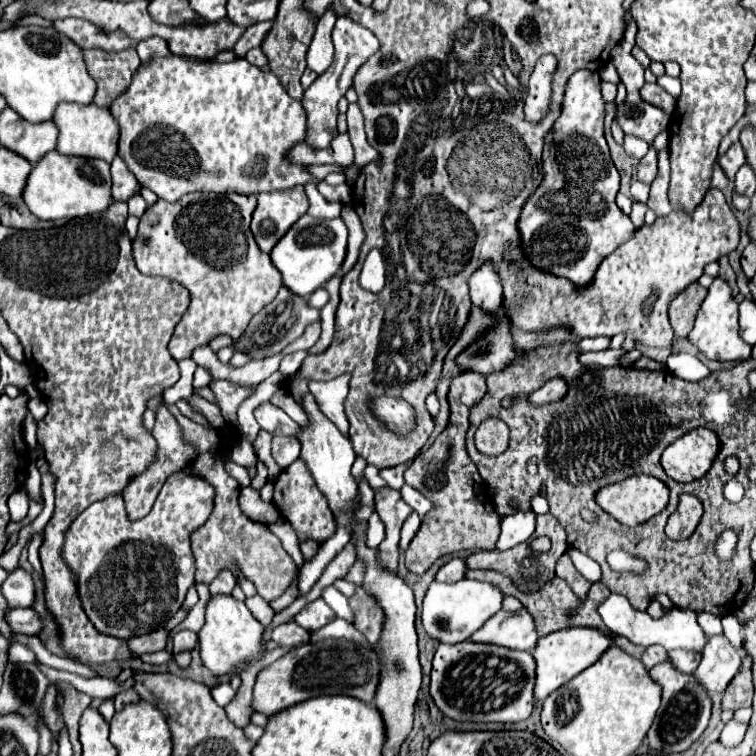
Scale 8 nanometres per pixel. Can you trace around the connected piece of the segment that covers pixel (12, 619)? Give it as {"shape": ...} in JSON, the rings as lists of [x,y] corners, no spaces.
{"shape":[[[15,608],[7,612],[9,626],[17,634],[27,634],[27,636],[39,636],[43,630],[43,622],[39,614],[33,608]]]}

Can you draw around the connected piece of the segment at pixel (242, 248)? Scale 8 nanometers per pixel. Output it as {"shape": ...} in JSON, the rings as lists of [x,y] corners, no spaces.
{"shape":[[[197,192],[187,194],[177,202],[157,200],[153,206],[145,210],[139,222],[137,238],[133,240],[133,260],[141,274],[149,276],[165,276],[177,280],[191,292],[191,304],[175,326],[175,332],[169,342],[169,352],[175,360],[191,358],[193,348],[207,346],[215,336],[227,334],[233,338],[233,344],[243,336],[249,320],[269,304],[279,288],[281,288],[281,274],[273,268],[269,254],[261,252],[251,230],[251,214],[257,206],[257,196],[243,196],[243,194],[213,194],[213,192]]]}

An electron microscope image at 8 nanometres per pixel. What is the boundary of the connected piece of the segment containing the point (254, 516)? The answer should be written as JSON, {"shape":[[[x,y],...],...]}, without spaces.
{"shape":[[[251,486],[241,488],[239,504],[241,504],[241,510],[245,512],[245,516],[251,518],[251,520],[255,520],[255,522],[273,524],[273,522],[279,520],[275,506],[271,502],[263,502],[259,498],[259,492],[255,492]]]}

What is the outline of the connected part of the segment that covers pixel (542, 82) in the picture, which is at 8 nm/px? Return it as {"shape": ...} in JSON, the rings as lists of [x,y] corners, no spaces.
{"shape":[[[547,54],[539,58],[539,62],[535,64],[533,74],[529,78],[529,90],[527,90],[527,98],[525,98],[525,120],[531,124],[541,122],[547,112],[549,112],[549,104],[551,104],[551,82],[553,82],[553,74],[557,70],[557,58],[553,54]]]}

